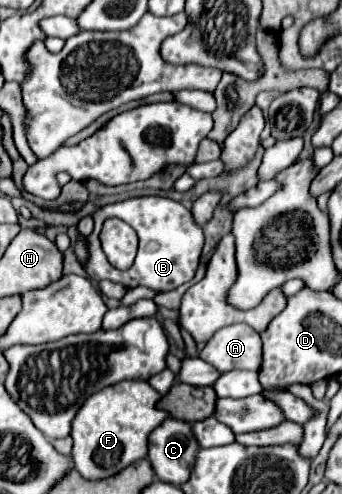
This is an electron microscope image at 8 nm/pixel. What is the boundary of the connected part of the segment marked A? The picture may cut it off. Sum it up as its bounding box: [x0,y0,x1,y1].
[198,324,262,372]

